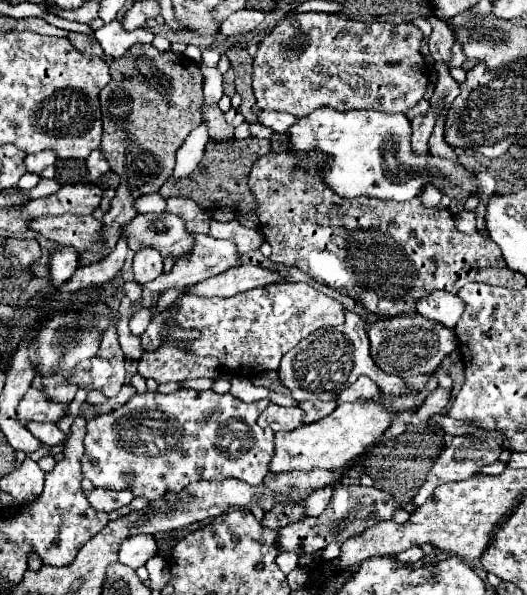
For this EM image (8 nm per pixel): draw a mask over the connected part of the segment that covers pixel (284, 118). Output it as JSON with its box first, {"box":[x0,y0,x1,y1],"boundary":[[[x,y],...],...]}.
{"box":[257,111,295,133],"boundary":[[[259,111],[257,121],[265,127],[271,127],[275,133],[287,133],[289,127],[295,123],[295,117],[283,111]]]}

